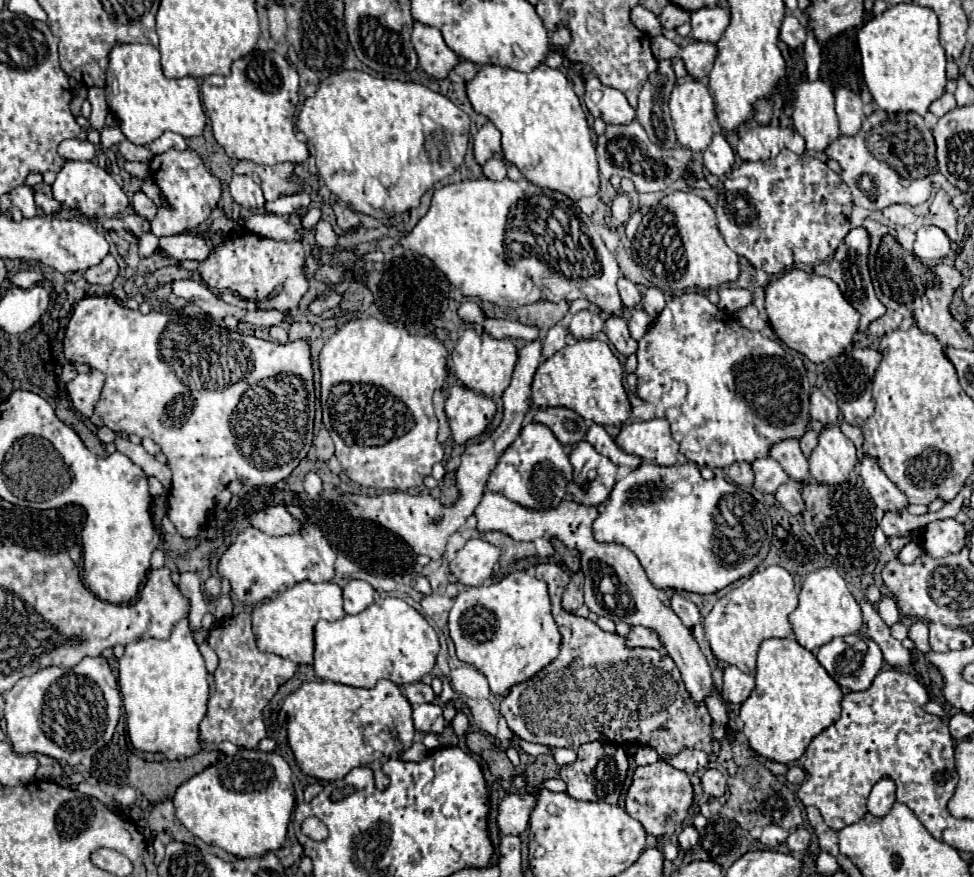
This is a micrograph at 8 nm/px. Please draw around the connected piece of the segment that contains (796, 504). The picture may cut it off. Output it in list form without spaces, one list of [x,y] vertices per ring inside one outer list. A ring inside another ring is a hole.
[[[786,482],[776,490],[776,500],[780,502],[780,506],[784,510],[788,510],[790,514],[802,514],[804,510],[804,500],[800,494],[800,484],[798,482]]]

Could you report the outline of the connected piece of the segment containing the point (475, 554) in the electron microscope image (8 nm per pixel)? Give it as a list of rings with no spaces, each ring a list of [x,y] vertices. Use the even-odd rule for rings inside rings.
[[[468,540],[456,558],[448,564],[450,572],[464,586],[482,586],[490,578],[494,564],[498,562],[500,550],[484,540]]]

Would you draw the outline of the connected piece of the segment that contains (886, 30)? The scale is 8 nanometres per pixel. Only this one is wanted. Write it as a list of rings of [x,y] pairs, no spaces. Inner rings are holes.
[[[902,2],[890,6],[882,16],[872,18],[858,30],[858,48],[862,56],[862,74],[874,102],[886,112],[916,112],[924,116],[928,106],[944,94],[944,48],[938,42],[938,16],[914,2]]]

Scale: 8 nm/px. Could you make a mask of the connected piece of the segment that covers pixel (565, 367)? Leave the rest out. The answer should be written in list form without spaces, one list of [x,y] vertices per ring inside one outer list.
[[[578,340],[574,346],[564,346],[540,364],[532,382],[532,406],[566,406],[602,426],[622,426],[632,414],[622,384],[622,366],[612,348],[600,340]]]

